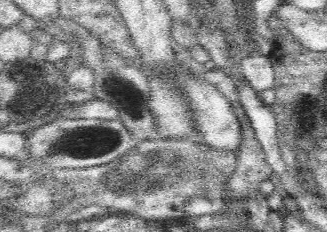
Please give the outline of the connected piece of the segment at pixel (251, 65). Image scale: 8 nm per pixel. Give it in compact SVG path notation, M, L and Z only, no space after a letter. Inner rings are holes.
M258 52L245 57L239 62L241 74L255 90L257 95L274 87L274 70L269 56L263 56Z

